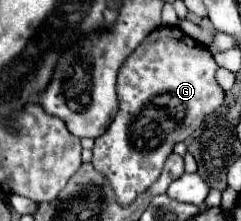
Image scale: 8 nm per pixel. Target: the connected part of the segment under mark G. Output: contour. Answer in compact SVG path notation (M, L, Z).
M158 27L156 31L152 31L120 67L116 83L120 103L118 115L114 117L106 133L94 139L92 165L108 177L122 205L130 205L140 193L144 193L160 177L164 161L172 153L172 147L190 137L206 115L222 107L224 91L216 83L216 69L218 65L210 51L198 41L184 35L178 27Z

